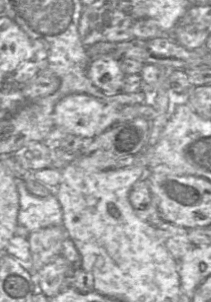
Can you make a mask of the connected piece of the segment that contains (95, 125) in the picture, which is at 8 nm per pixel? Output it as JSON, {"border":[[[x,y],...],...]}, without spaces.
{"border":[[[70,94],[54,107],[54,128],[91,140],[118,121],[119,107],[86,94]]]}

